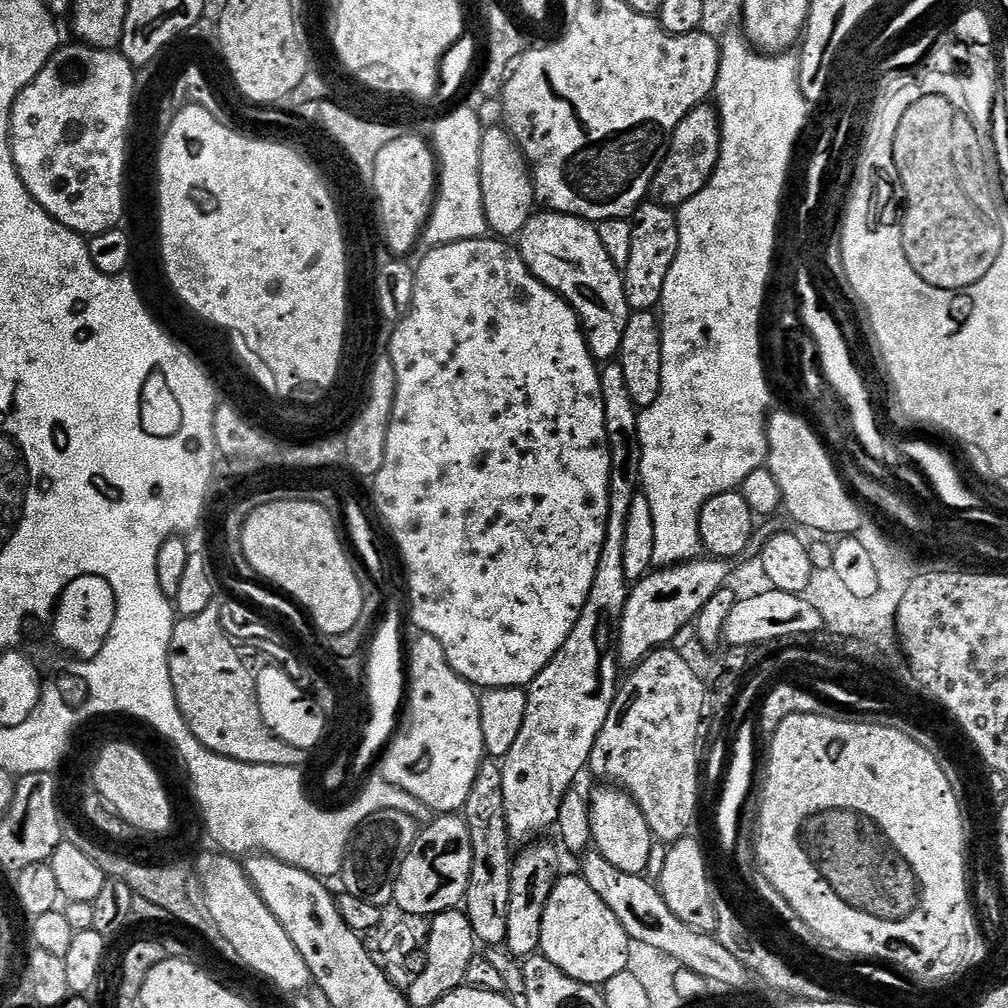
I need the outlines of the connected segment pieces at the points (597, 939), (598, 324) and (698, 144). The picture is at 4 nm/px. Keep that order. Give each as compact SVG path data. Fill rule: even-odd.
M580 874L561 875L546 902L546 914L542 914L540 952L543 956L554 962L554 966L558 966L558 970L562 970L570 978L583 984L603 986L610 978L614 978L614 974L622 974L629 967L628 946L630 947L630 939L622 923L614 916L614 911L602 902L593 887Z
M537 211L520 231L518 251L528 269L576 311L593 360L615 361L620 354L622 334L626 334L630 309L621 269L610 262L610 254L606 254L602 238L598 238L596 224L561 212Z
M705 102L690 110L690 114L686 114L686 118L682 118L682 122L674 130L666 158L652 180L651 195L655 203L676 210L681 204L690 202L694 194L704 189L718 161L720 161L720 114L711 103Z

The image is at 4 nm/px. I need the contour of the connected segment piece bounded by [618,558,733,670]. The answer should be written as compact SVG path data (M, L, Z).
M697 558L685 560L683 564L660 566L643 576L641 580L631 585L628 601L620 619L618 633L618 660L625 669L635 669L636 665L649 659L657 648L671 645L675 641L678 630L689 627L695 621L699 612L706 606L716 591L727 585L733 565L719 558Z

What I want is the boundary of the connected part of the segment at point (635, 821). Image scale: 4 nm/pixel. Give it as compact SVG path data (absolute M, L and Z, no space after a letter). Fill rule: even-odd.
M600 786L590 799L590 826L595 851L600 852L607 862L625 871L626 874L643 876L648 872L648 863L652 860L654 837L642 810L623 788L619 786Z

